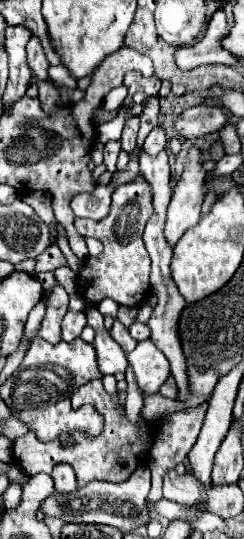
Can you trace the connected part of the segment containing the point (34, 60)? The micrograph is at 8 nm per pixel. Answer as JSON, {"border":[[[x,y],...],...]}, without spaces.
{"border":[[[36,36],[30,38],[26,52],[28,52],[28,66],[30,66],[30,70],[32,70],[38,78],[48,80],[48,68],[50,68],[50,64],[48,64],[46,54],[42,52],[42,44],[38,44],[38,38],[36,38]]]}

